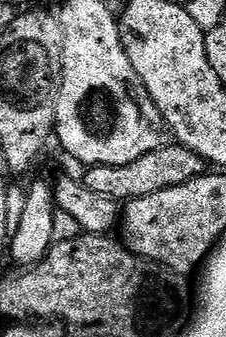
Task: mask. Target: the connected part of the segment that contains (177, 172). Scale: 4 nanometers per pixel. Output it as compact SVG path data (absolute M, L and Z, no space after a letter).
M166 142L151 150L151 154L135 158L135 162L127 162L123 166L94 164L86 172L89 173L83 176L83 182L95 194L107 194L107 198L112 200L128 202L135 198L147 198L147 194L159 194L159 190L171 190L171 186L183 186L206 175L207 165L199 154L195 154L195 150L187 150L187 146L176 142Z

